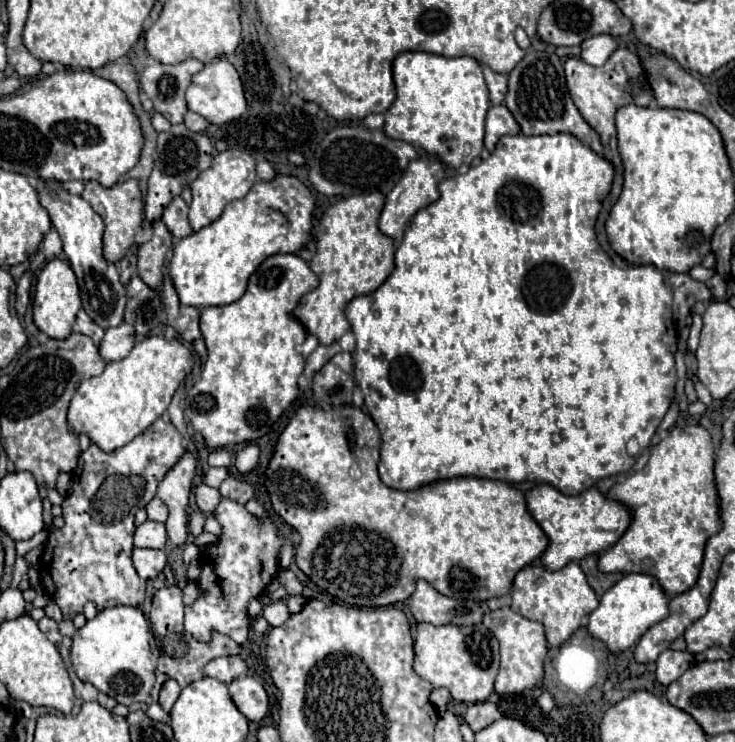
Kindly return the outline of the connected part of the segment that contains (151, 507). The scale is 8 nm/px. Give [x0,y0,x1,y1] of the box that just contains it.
[145,496,167,522]

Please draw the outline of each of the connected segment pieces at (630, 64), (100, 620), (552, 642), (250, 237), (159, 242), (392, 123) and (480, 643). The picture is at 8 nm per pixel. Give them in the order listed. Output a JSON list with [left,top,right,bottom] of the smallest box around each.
[[565,50,653,222],[71,606,157,706],[511,562,599,648],[169,174,315,308],[137,222,171,290],[383,52,489,168],[415,624,499,702]]

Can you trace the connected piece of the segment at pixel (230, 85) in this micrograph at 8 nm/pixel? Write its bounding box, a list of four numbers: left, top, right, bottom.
[185,58,247,126]

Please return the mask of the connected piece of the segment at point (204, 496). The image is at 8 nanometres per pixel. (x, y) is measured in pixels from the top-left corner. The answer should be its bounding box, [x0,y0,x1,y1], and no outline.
[195,484,221,514]

